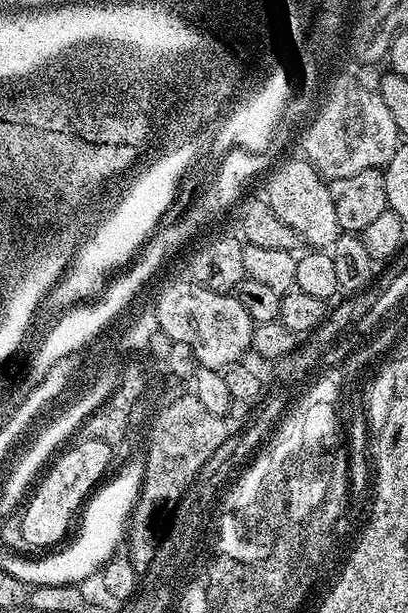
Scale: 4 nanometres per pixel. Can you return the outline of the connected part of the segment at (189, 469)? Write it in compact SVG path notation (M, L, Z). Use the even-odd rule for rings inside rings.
M190 392L180 398L173 397L150 419L151 431L147 434L147 454L143 458L143 483L139 498L131 509L125 531L125 555L134 566L142 569L150 562L154 550L152 527L158 512L173 504L181 492L189 489L191 482L210 456L225 444L233 433L233 426L224 415L214 414Z

